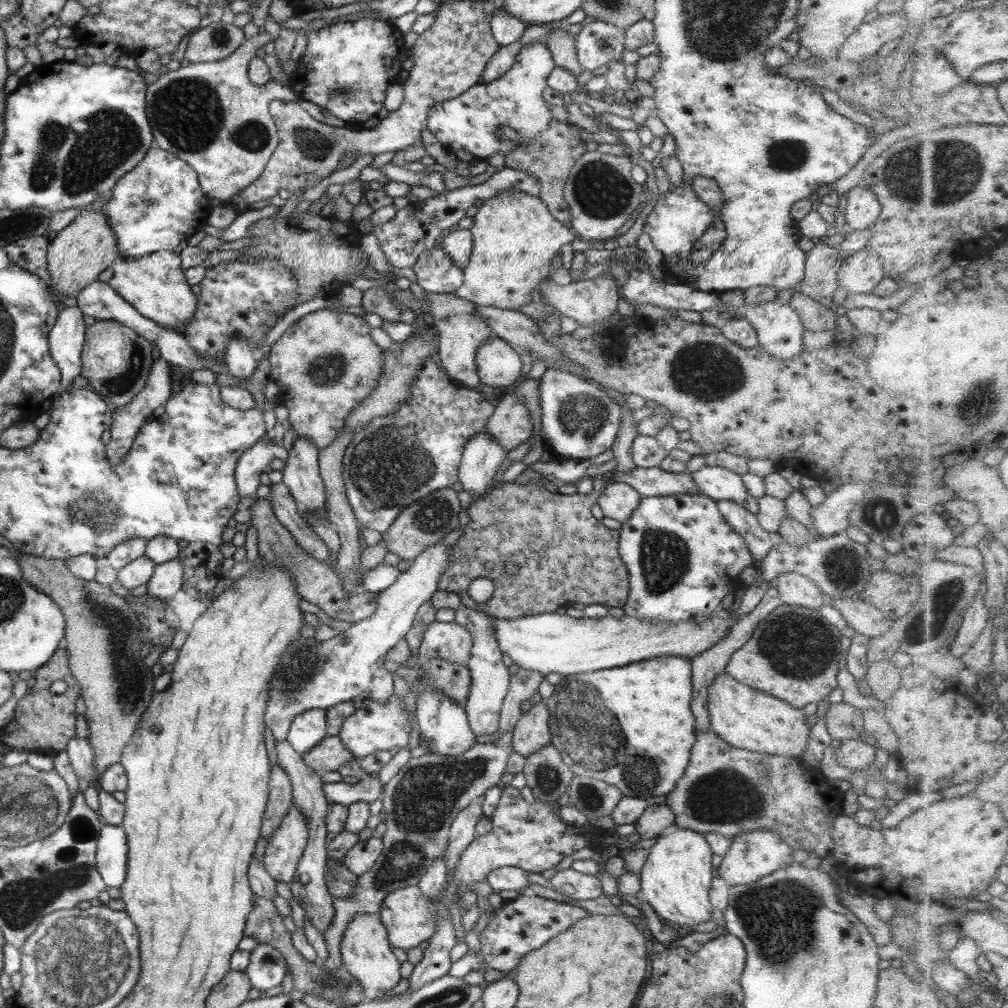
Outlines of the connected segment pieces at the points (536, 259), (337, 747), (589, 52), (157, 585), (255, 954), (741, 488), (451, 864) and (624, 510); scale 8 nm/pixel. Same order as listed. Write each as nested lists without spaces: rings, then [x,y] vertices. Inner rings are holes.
[[[515,188],[498,197],[484,200],[484,204],[473,217],[470,232],[473,236],[473,252],[468,266],[463,270],[464,283],[454,294],[477,305],[514,312],[520,311],[524,304],[534,301],[533,290],[550,275],[551,262],[556,253],[562,246],[572,243],[577,238],[570,227],[562,225],[552,217],[540,197],[536,198]]]
[[[326,736],[310,753],[301,756],[304,762],[319,774],[339,770],[347,762],[356,759],[344,748],[338,736]]]
[[[598,20],[586,21],[586,25],[582,27],[578,38],[575,40],[577,59],[583,66],[583,70],[595,74],[600,66],[608,64],[610,60],[621,61],[621,54],[625,50],[625,34],[626,29],[619,26]]]
[[[178,559],[160,563],[155,566],[148,582],[148,593],[161,601],[170,600],[184,584],[185,572]]]
[[[259,944],[252,950],[244,973],[249,977],[251,986],[264,994],[269,988],[281,984],[286,965],[284,956],[278,950],[270,945]]]
[[[704,465],[700,470],[691,473],[695,485],[700,488],[702,495],[714,501],[730,500],[757,514],[759,504],[754,497],[748,494],[740,474],[736,474],[721,466]]]
[[[477,798],[464,810],[460,810],[460,813],[456,816],[445,852],[445,863],[448,870],[455,868],[463,850],[466,850],[466,847],[470,846],[470,843],[478,837],[474,828],[484,815],[484,802],[485,798]]]
[[[611,482],[598,496],[598,504],[606,518],[614,518],[624,524],[639,505],[643,496],[631,486]]]

